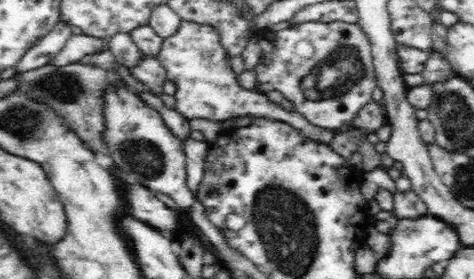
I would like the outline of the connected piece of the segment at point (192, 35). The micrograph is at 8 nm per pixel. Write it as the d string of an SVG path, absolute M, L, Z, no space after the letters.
M183 18L179 22L178 28L172 34L162 38L160 47L158 59L166 70L167 80L174 82L177 86L177 91L175 91L174 95L174 110L183 118L207 119L217 123L244 116L268 118L287 123L295 127L304 137L309 137L331 147L330 144L336 136L336 131L329 132L328 130L316 127L307 121L299 111L287 111L279 103L269 101L265 94L244 89L239 84L237 73L231 67L230 54L227 52L226 47L221 44L221 34L219 34L219 30L213 24L209 24L209 22L187 21Z

